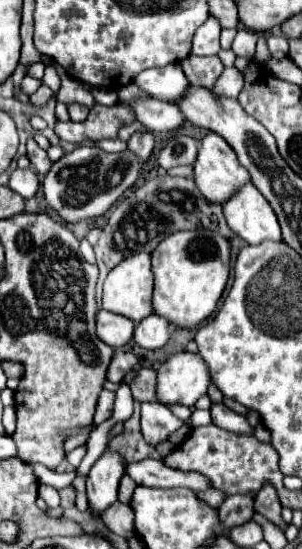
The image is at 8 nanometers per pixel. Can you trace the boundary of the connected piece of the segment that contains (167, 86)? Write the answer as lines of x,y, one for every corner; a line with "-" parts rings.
169,63
165,67
155,67
139,73
133,83
145,91
149,97
177,105
179,99
187,93
191,83
187,81
179,63

